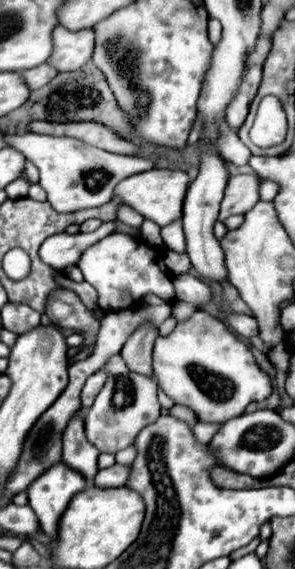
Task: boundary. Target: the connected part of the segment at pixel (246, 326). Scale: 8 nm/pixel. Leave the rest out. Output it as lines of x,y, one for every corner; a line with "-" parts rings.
229,314
227,316
227,326
237,334
237,336
243,336
243,338
253,338
257,336
257,320
253,316
243,316
243,314

